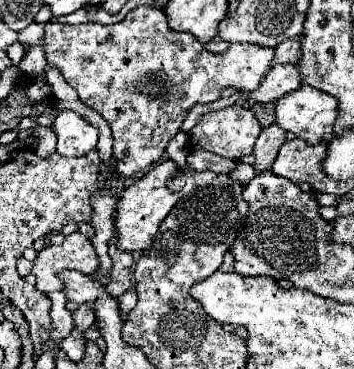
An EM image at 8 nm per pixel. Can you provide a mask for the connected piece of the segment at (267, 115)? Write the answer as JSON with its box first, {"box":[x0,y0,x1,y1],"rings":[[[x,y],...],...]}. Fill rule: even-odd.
{"box":[250,102,274,126],"rings":[[[268,102],[268,104],[250,104],[250,110],[256,114],[258,122],[262,126],[270,124],[274,120],[274,102]]]}

